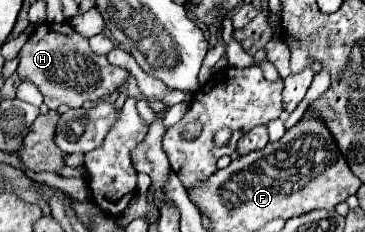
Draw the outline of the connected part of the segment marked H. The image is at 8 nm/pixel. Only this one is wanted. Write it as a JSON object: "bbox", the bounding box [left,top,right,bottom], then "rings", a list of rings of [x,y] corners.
{"bbox":[18,22,128,110],"rings":[[[42,22],[30,40],[20,50],[18,64],[20,78],[32,80],[44,96],[44,104],[50,110],[68,104],[70,108],[80,108],[86,100],[96,102],[98,98],[108,96],[112,90],[120,88],[126,82],[128,72],[124,68],[112,66],[106,56],[98,56],[90,50],[88,40],[80,36],[68,22],[50,24]]]}

